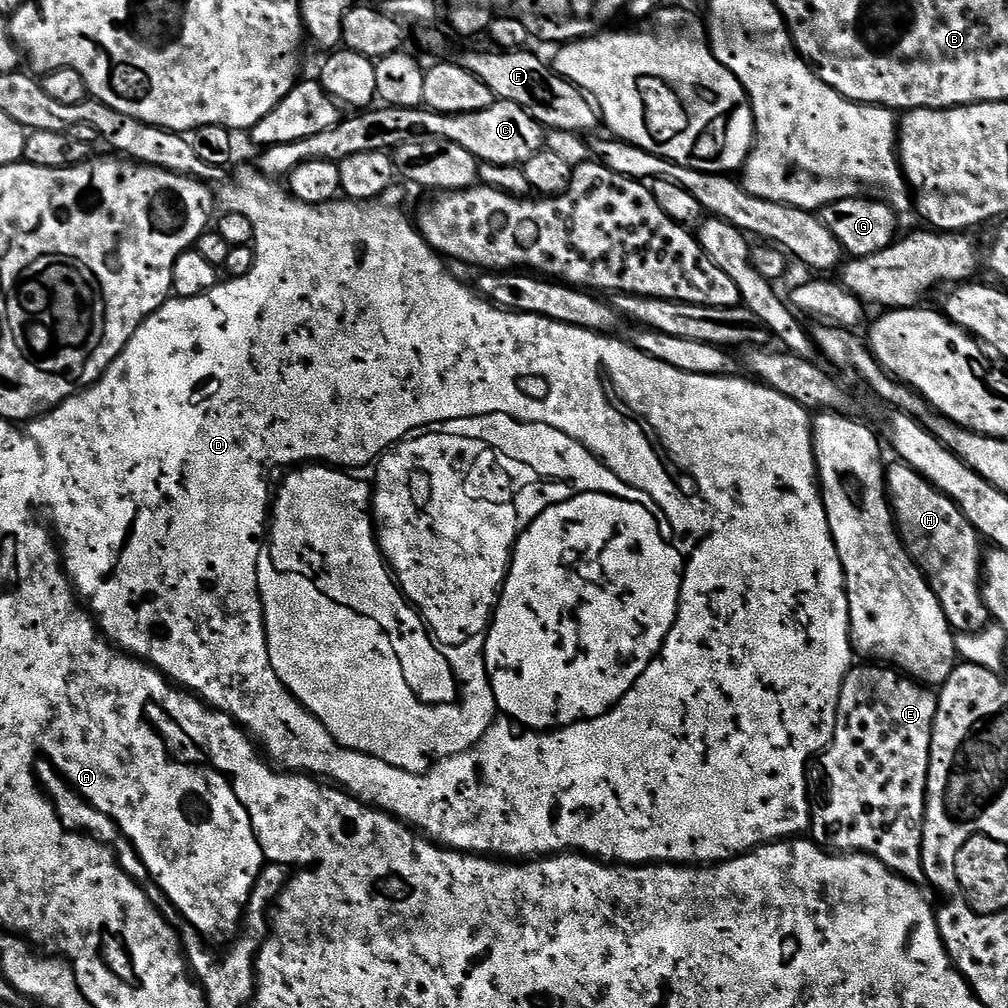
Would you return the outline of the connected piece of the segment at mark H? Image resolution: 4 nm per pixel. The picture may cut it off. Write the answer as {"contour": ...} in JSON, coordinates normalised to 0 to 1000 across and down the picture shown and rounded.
{"contour":[[[888,459],[879,464],[879,487],[897,545],[927,585],[945,624],[954,628],[975,623],[982,612],[974,586],[973,533],[946,497],[935,491],[922,476],[916,476],[901,460]]]}

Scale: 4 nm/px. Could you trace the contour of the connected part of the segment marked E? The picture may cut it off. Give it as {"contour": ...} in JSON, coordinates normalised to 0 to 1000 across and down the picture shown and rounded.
{"contour":[[[847,661],[837,674],[831,696],[827,732],[815,747],[817,794],[806,799],[804,829],[818,843],[829,847],[856,847],[875,856],[882,865],[903,878],[918,876],[915,855],[917,797],[921,791],[921,761],[930,688],[924,682],[884,662]]]}

